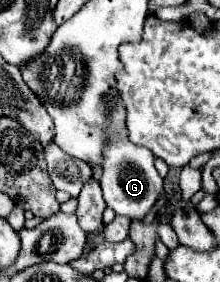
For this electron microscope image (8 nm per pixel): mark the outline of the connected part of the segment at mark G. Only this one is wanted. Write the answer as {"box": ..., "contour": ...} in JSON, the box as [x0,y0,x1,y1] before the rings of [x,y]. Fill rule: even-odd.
{"box":[101,138,163,220],"contour":[[[111,138],[107,142],[103,156],[105,162],[103,162],[101,188],[107,206],[113,208],[115,214],[127,216],[131,220],[147,218],[163,192],[163,178],[153,166],[155,156],[147,148],[135,146],[129,140],[119,140],[119,138]]]}

